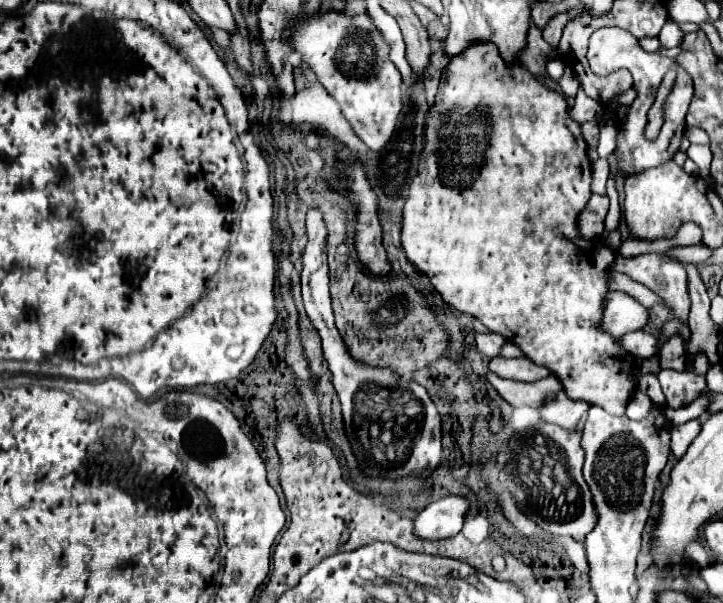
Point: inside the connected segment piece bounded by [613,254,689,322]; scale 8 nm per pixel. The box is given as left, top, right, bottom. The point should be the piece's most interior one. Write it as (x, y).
(667, 278)

